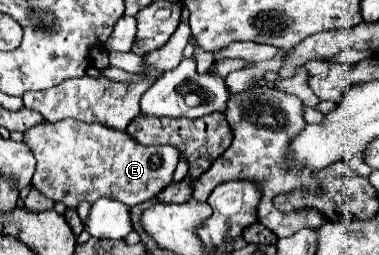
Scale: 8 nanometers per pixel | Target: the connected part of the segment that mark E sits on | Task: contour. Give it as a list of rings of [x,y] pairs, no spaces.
[[[77,120],[33,126],[23,134],[21,142],[35,156],[33,186],[47,198],[63,202],[67,208],[77,208],[81,200],[95,202],[101,196],[127,206],[151,200],[171,184],[179,162],[179,150],[173,146],[139,146],[127,132]]]

